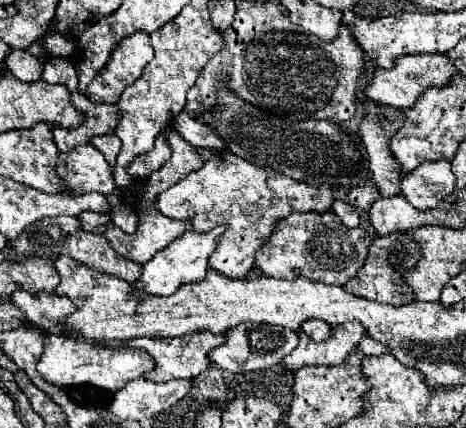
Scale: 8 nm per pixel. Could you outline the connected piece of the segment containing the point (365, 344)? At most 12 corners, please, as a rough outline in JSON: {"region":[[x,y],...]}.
{"region":[[363,334],[357,348],[365,356],[391,352],[389,346],[375,342],[369,334]]}

